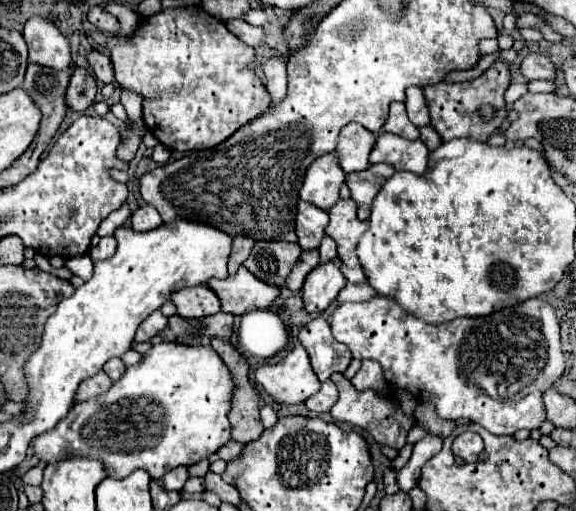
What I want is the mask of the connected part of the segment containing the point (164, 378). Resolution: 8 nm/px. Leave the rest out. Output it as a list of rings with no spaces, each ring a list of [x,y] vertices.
[[[162,342],[162,344],[156,344],[150,348],[150,352],[144,354],[142,362],[140,364],[134,364],[130,366],[124,376],[114,382],[110,386],[108,392],[100,394],[100,402],[96,398],[90,398],[86,402],[78,402],[76,406],[70,408],[70,414],[66,414],[66,418],[62,418],[62,422],[58,422],[58,426],[54,426],[54,430],[48,430],[40,436],[36,436],[32,440],[32,448],[34,448],[34,456],[46,464],[50,462],[60,462],[60,460],[66,460],[66,458],[72,458],[72,456],[80,456],[80,458],[98,458],[104,462],[106,466],[106,472],[108,476],[112,478],[126,478],[130,472],[142,468],[146,470],[154,480],[160,480],[166,472],[170,472],[172,468],[176,466],[192,466],[194,462],[200,462],[204,458],[208,458],[210,454],[214,454],[218,448],[222,448],[228,440],[230,440],[230,422],[228,422],[228,412],[230,412],[230,402],[232,402],[232,394],[234,394],[234,380],[232,380],[232,374],[228,370],[228,366],[222,362],[222,358],[218,356],[218,352],[212,348],[212,346],[182,346],[178,342]]]

